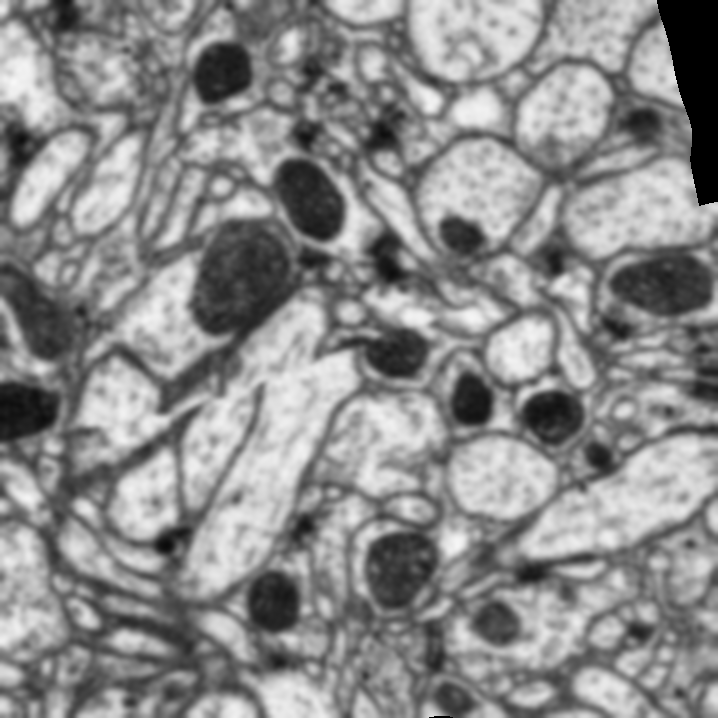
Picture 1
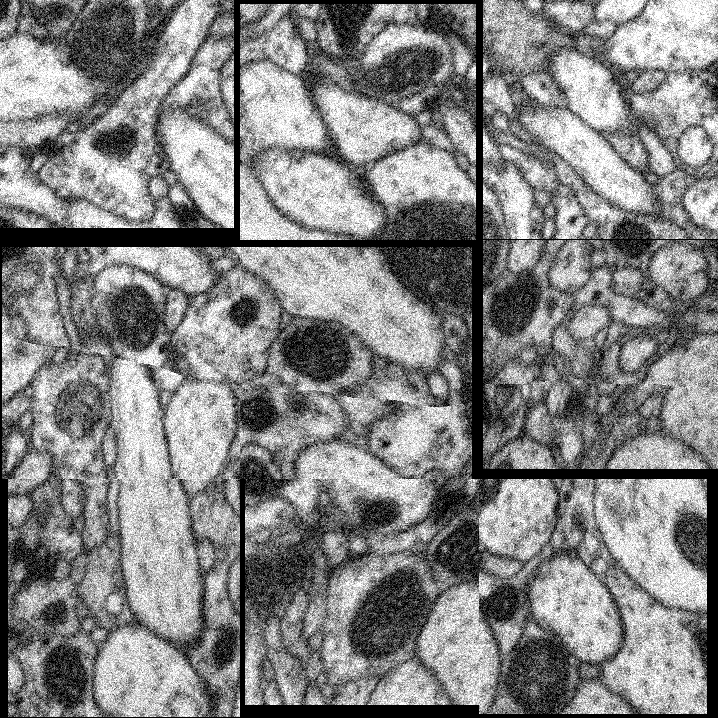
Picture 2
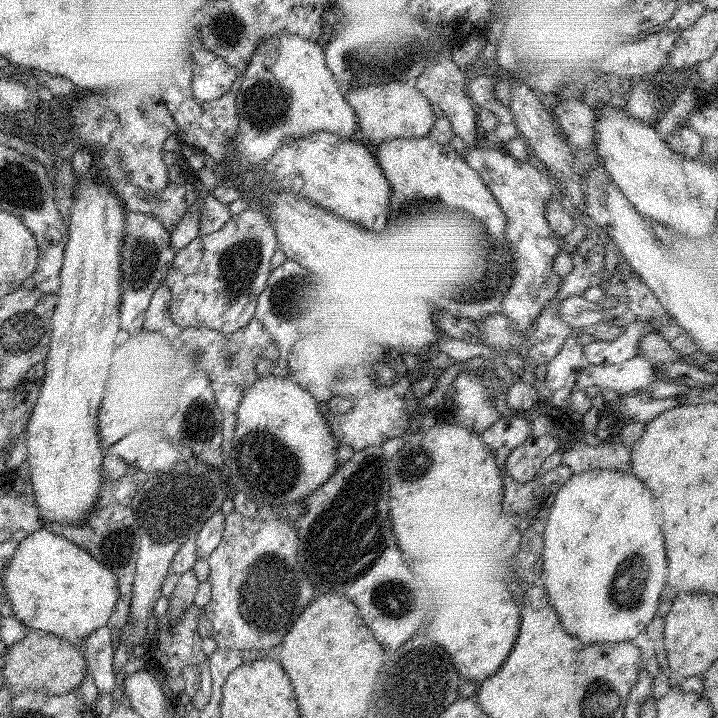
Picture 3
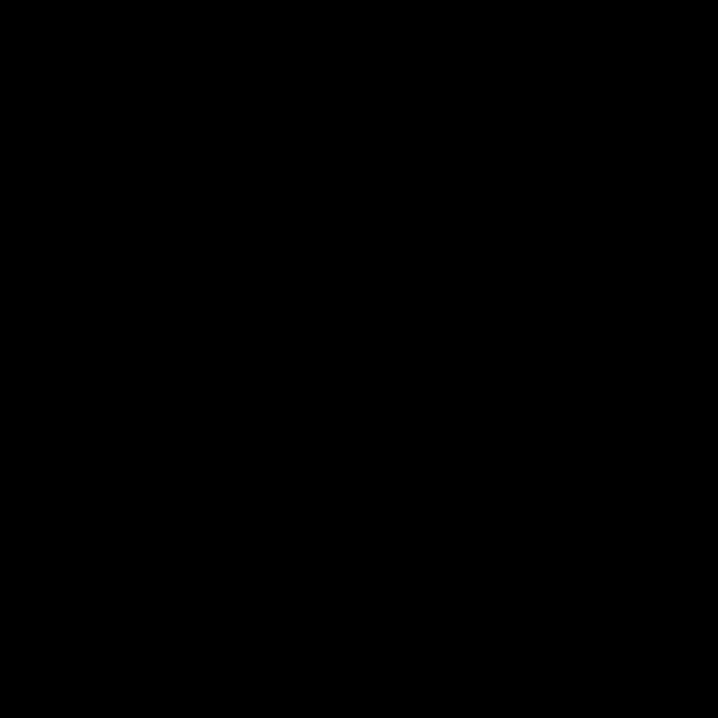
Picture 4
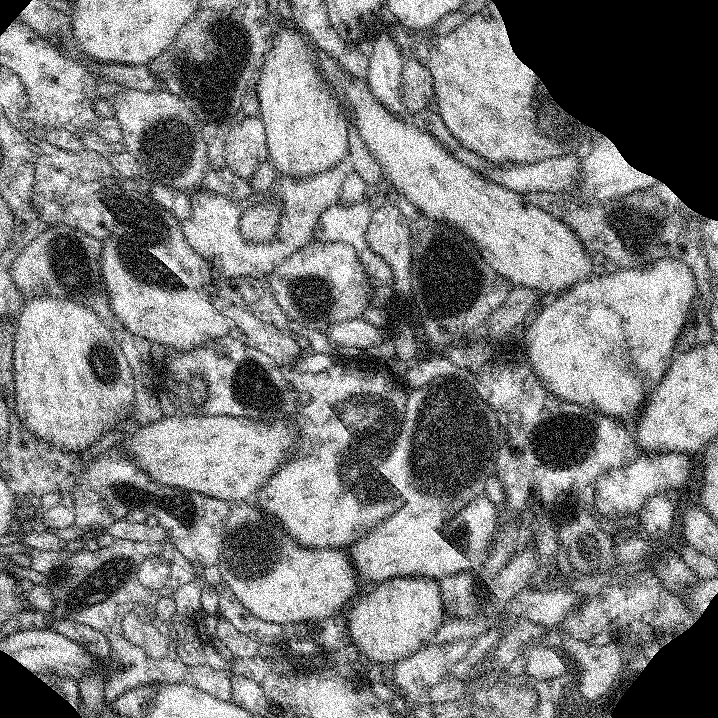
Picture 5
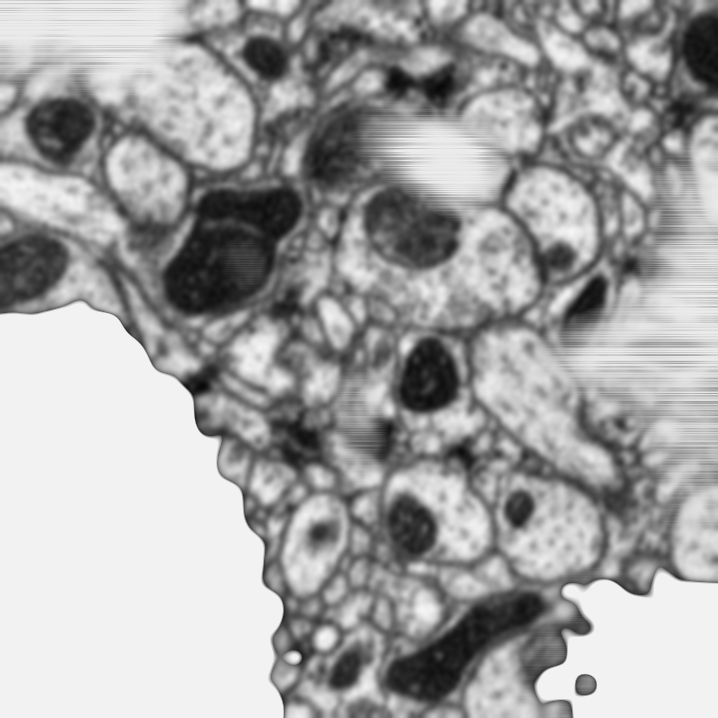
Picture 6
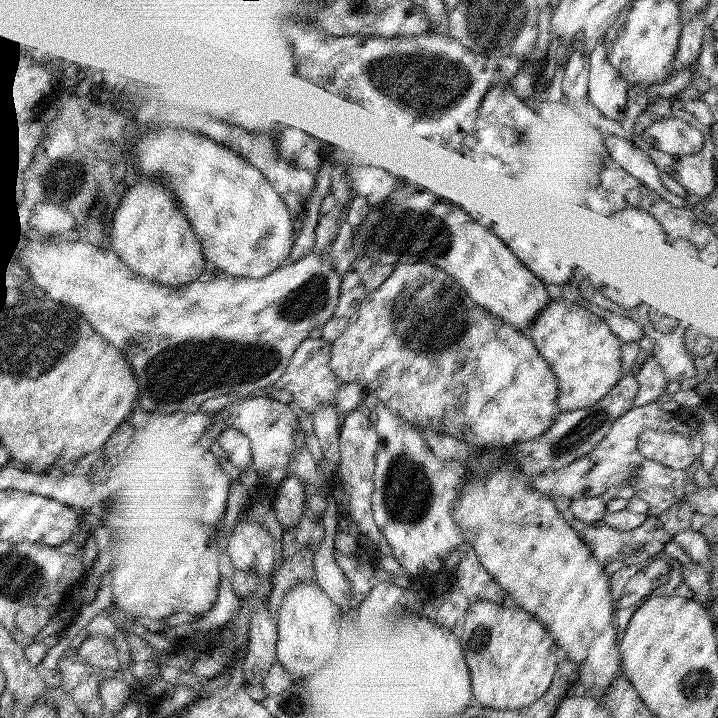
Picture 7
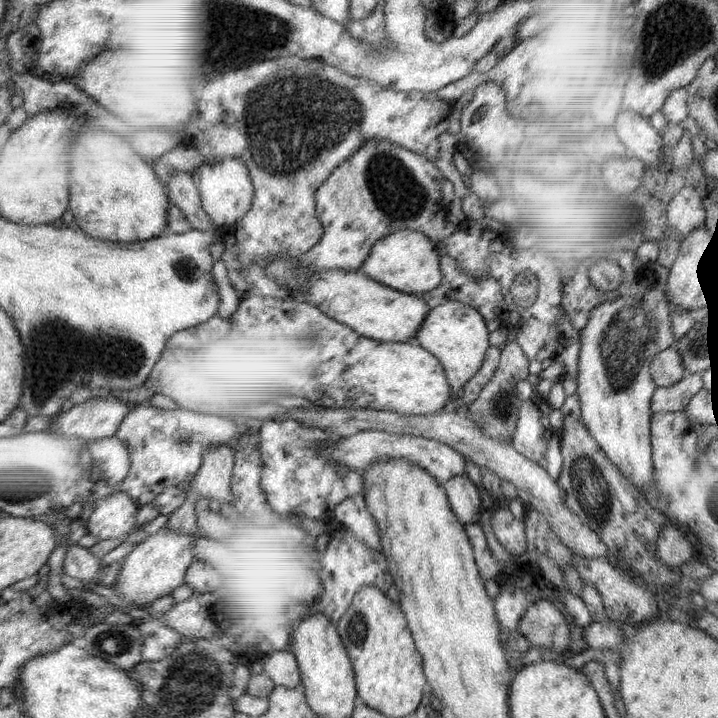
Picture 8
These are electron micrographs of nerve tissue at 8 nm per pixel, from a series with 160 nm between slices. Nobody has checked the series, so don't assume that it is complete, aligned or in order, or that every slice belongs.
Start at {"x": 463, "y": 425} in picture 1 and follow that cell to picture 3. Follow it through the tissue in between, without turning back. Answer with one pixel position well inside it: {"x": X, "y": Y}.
{"x": 232, "y": 360}

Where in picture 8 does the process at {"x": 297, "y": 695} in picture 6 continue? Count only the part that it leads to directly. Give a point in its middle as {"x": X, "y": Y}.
{"x": 188, "y": 704}

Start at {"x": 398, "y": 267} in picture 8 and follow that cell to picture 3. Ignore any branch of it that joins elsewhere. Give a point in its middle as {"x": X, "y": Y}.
{"x": 383, "y": 113}

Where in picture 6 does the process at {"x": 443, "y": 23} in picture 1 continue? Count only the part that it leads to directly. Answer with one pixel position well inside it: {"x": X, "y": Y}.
{"x": 717, "y": 544}

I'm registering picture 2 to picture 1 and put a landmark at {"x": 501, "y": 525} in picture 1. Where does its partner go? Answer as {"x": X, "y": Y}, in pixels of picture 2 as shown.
{"x": 164, "y": 415}

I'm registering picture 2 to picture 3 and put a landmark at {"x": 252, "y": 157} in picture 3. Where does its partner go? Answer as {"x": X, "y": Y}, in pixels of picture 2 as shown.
{"x": 244, "y": 207}

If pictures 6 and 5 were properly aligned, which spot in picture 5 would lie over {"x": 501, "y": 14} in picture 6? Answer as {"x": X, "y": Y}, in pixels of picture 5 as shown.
{"x": 482, "y": 693}

